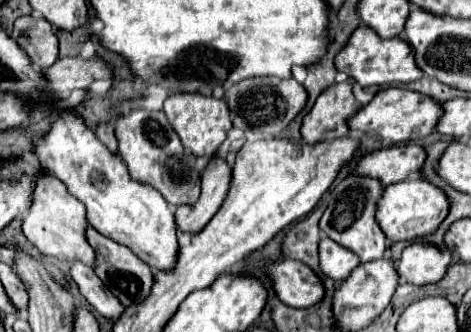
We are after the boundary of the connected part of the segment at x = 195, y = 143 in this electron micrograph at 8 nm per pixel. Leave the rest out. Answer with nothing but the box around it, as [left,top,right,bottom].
[164,93,232,157]

